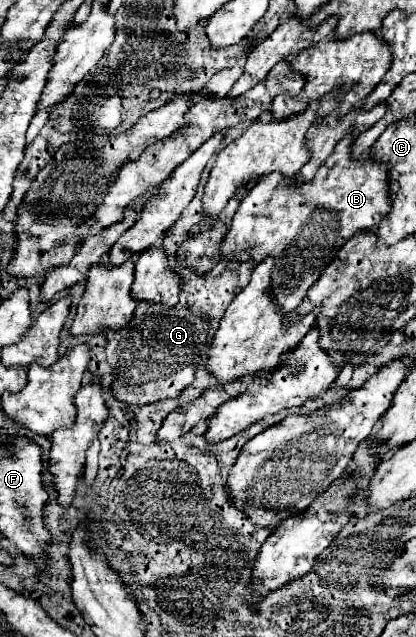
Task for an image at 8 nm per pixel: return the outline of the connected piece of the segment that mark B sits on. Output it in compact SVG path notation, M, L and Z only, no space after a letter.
M353 137L341 139L337 149L321 163L311 183L285 183L277 173L263 177L241 199L231 229L221 243L221 255L231 257L231 261L241 261L245 249L249 251L249 261L255 265L267 257L275 259L271 295L283 315L299 307L309 287L321 277L325 265L333 261L349 237L371 231L391 209L385 163L379 165L371 159L353 161L351 143Z

